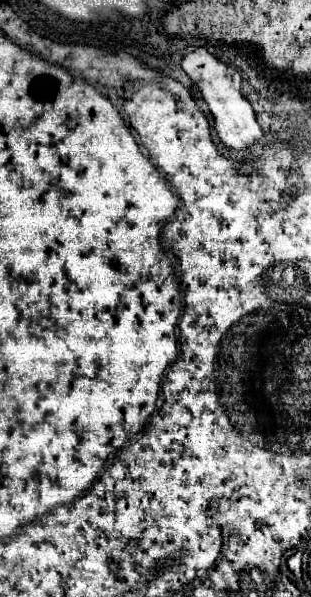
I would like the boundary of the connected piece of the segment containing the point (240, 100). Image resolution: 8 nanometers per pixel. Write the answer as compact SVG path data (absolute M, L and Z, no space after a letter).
M195 48L193 52L189 52L183 58L181 66L187 72L187 76L197 84L197 88L201 90L203 100L207 102L207 106L215 118L217 136L229 150L243 150L243 148L255 144L263 136L263 130L257 124L251 104L241 94L241 76L233 66L223 64L213 54L209 54L205 48Z

